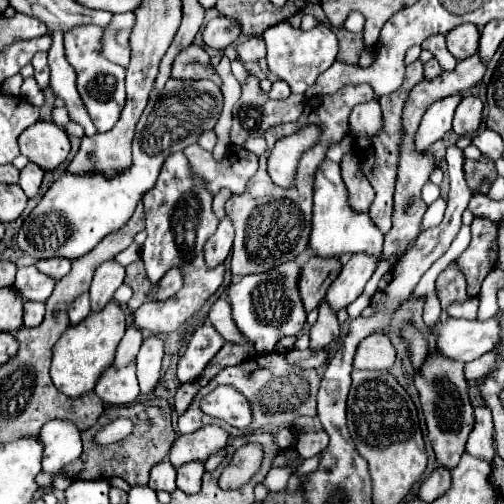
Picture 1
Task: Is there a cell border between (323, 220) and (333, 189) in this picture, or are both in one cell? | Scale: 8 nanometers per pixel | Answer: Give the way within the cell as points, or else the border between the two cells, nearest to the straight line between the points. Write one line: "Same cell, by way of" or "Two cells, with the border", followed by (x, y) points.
Same cell, by way of (334, 206)

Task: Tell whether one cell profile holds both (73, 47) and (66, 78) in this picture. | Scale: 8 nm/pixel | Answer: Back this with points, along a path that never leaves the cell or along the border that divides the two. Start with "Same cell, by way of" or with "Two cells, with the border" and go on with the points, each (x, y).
Two cells, with the border (64, 34), (64, 53), (68, 63), (72, 65), (76, 72), (78, 93), (82, 98), (83, 104), (86, 106), (90, 119), (94, 122), (99, 132)

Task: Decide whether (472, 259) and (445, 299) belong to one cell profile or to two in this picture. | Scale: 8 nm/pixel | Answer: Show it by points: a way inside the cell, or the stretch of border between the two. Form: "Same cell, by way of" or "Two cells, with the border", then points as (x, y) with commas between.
Two cells, with the border (458, 265), (459, 268), (463, 272), (465, 272), (465, 282), (467, 282), (468, 293), (470, 295)

